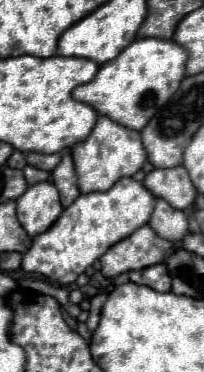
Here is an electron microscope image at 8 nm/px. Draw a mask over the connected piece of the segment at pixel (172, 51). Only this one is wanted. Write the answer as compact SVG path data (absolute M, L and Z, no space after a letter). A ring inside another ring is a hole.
M148 37L136 39L116 59L104 63L90 83L78 85L72 95L76 101L92 105L100 115L140 131L178 91L178 85L184 79L184 67L186 49L176 41Z

